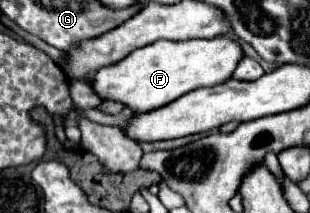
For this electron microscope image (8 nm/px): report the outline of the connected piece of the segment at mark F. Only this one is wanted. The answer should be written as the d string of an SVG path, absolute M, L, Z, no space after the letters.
M223 35L213 39L155 41L133 51L123 61L99 69L91 81L91 87L101 99L109 97L125 103L135 113L147 113L179 99L193 89L225 83L227 79L231 79L237 63L243 57L245 53L239 41Z

